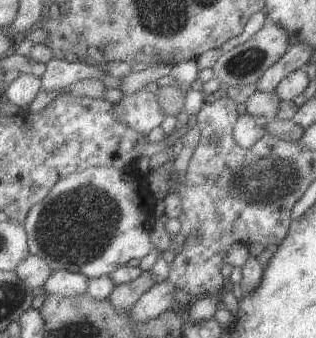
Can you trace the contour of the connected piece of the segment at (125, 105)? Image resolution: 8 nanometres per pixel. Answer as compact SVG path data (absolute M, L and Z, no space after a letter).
M144 89L123 95L123 98L115 103L115 114L121 122L132 126L144 136L160 127L167 116L156 92Z

